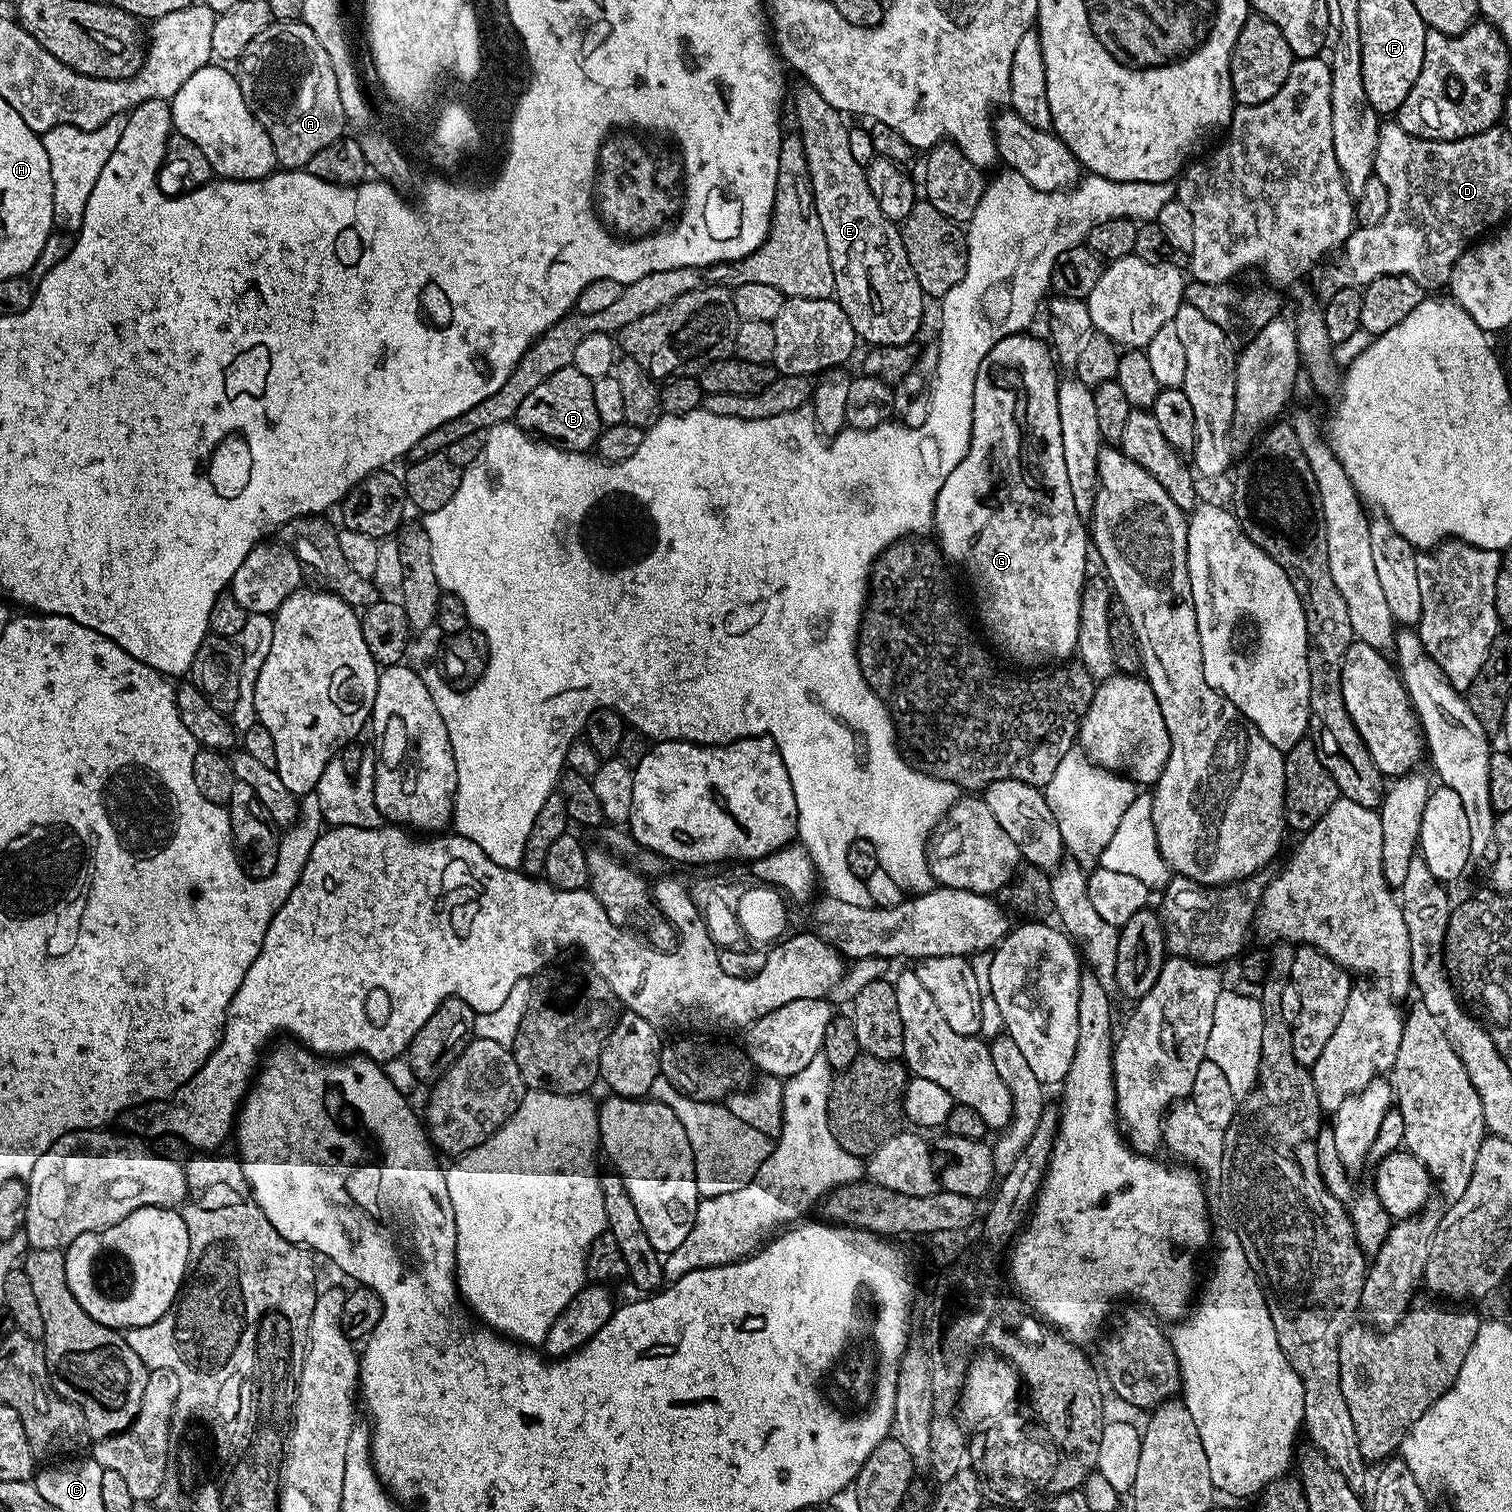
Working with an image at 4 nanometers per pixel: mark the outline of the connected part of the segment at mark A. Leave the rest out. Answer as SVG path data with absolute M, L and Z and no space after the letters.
M277 20L269 24L266 30L262 30L262 34L258 34L258 38L254 38L250 42L250 46L246 46L243 56L238 61L238 67L240 67L238 79L242 90L242 98L246 98L246 106L250 106L256 121L264 127L266 134L270 134L270 142L274 146L276 163L281 169L303 169L310 162L310 158L314 158L314 154L318 154L318 150L323 150L325 146L330 146L330 142L334 142L345 135L346 117L342 106L342 98L338 98L338 78L334 78L334 66L330 66L330 57L326 55L326 50L322 50L322 42L318 42L318 38L314 38L314 30L310 30L310 26L306 26L300 20Z

